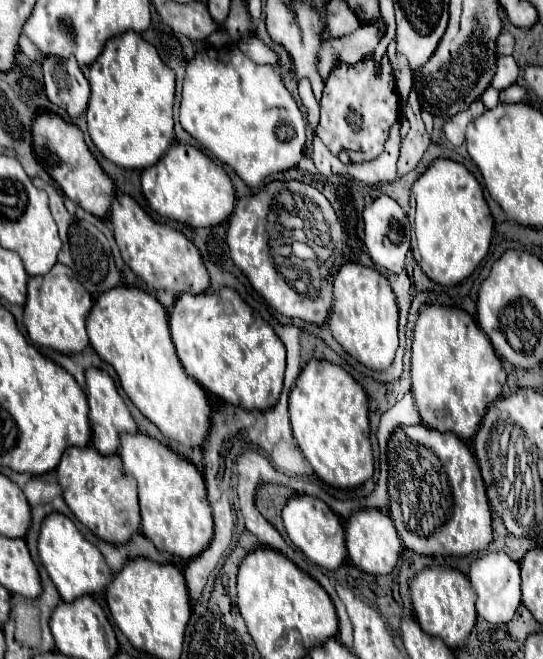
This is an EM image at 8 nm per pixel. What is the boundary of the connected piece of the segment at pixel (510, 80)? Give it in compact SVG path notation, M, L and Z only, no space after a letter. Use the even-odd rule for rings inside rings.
M499 56L497 72L495 72L491 86L497 90L505 90L507 86L515 84L517 74L519 74L519 68L517 68L517 62L513 60L513 56Z

